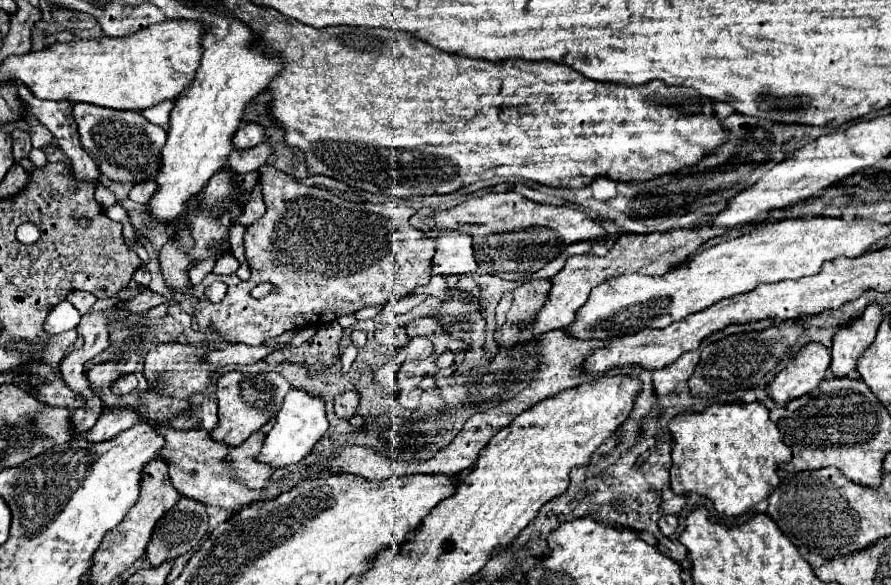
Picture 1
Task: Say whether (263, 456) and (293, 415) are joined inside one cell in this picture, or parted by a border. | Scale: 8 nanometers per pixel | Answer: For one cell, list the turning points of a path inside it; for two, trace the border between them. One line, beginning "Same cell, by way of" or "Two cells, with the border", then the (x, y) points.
Same cell, by way of (284, 438)

